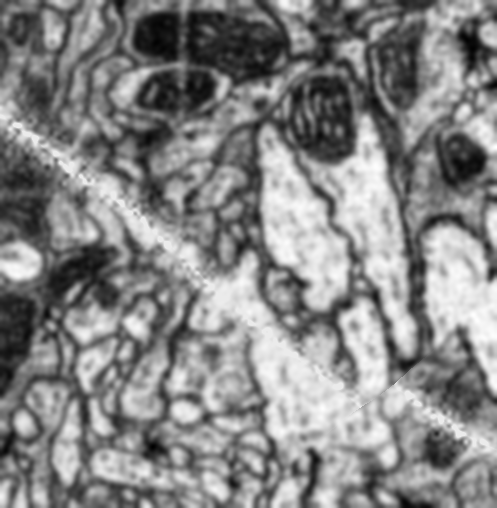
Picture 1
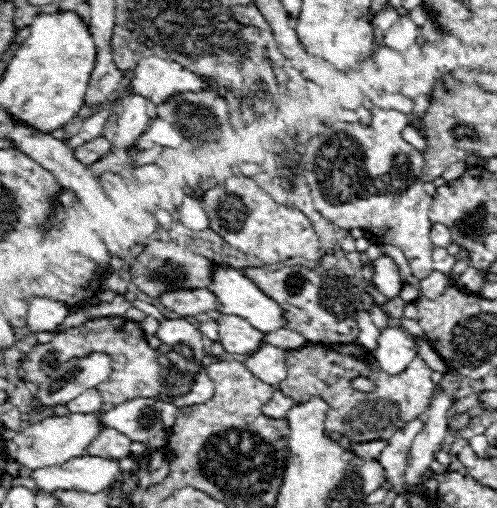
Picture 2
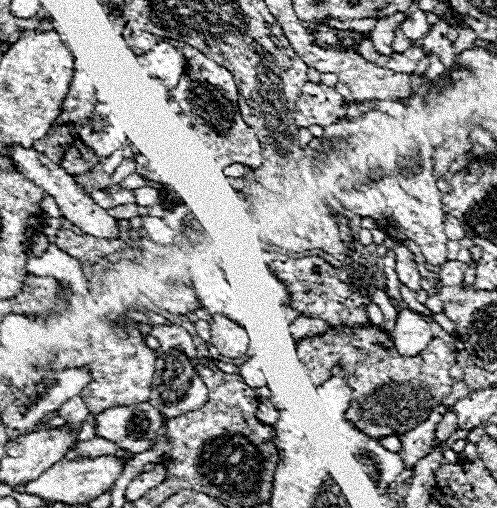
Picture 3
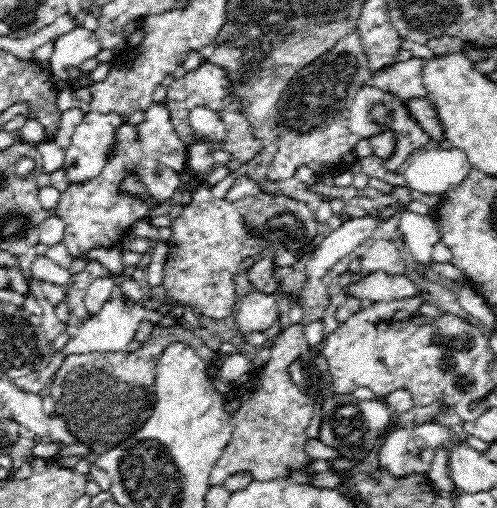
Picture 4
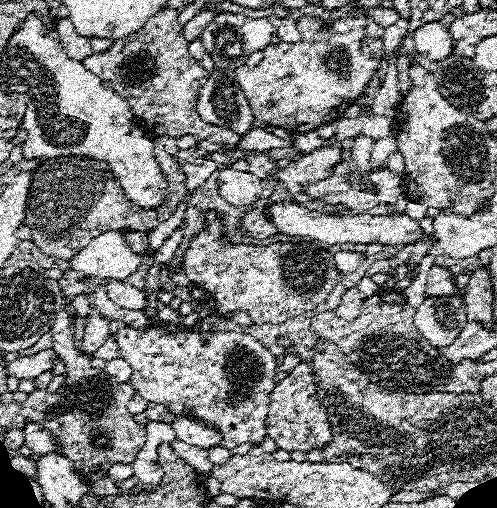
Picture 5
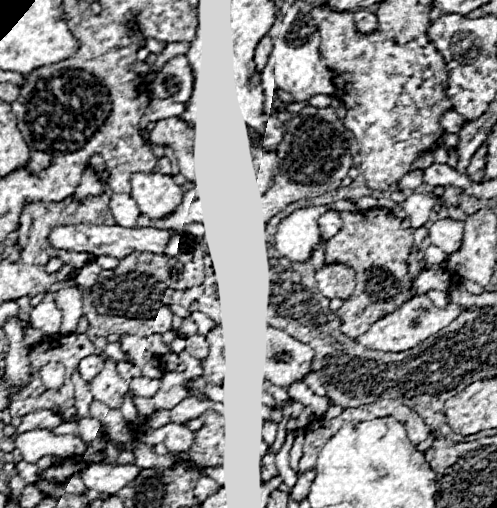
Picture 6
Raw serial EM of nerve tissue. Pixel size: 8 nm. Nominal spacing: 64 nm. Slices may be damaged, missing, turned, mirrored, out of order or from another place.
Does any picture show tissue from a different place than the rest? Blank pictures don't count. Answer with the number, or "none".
1

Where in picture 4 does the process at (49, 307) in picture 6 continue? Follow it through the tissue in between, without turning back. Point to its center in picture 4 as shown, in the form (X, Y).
(110, 331)

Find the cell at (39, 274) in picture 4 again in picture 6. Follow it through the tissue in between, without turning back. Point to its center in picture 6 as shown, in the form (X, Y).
(90, 365)

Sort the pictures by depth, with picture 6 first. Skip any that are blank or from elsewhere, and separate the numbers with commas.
6, 2, 3, 5, 4

